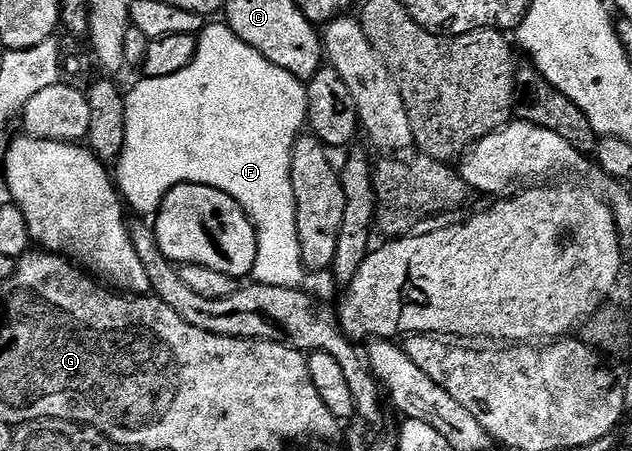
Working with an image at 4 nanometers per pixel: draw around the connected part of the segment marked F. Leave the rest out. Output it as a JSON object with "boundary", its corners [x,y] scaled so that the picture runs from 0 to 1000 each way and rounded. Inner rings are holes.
{"boundary":[[[359,51],[348,55],[324,53],[313,75],[310,120],[307,131],[288,157],[261,171],[228,171],[210,193],[201,200],[196,235],[199,237],[199,308],[190,337],[190,346],[180,366],[180,408],[201,461],[215,470],[215,477],[245,477],[253,470],[253,455],[259,448],[259,435],[275,415],[283,410],[324,410],[339,415],[358,432],[364,432],[386,463],[386,475],[397,486],[405,506],[408,530],[408,565],[402,574],[396,614],[407,632],[426,632],[427,636],[476,639],[483,627],[484,599],[478,583],[478,548],[472,539],[472,486],[468,483],[468,443],[465,441],[465,415],[462,412],[462,328],[470,304],[476,302],[487,266],[487,202],[483,182],[473,180],[459,157],[427,140],[402,104],[396,104]]]}

